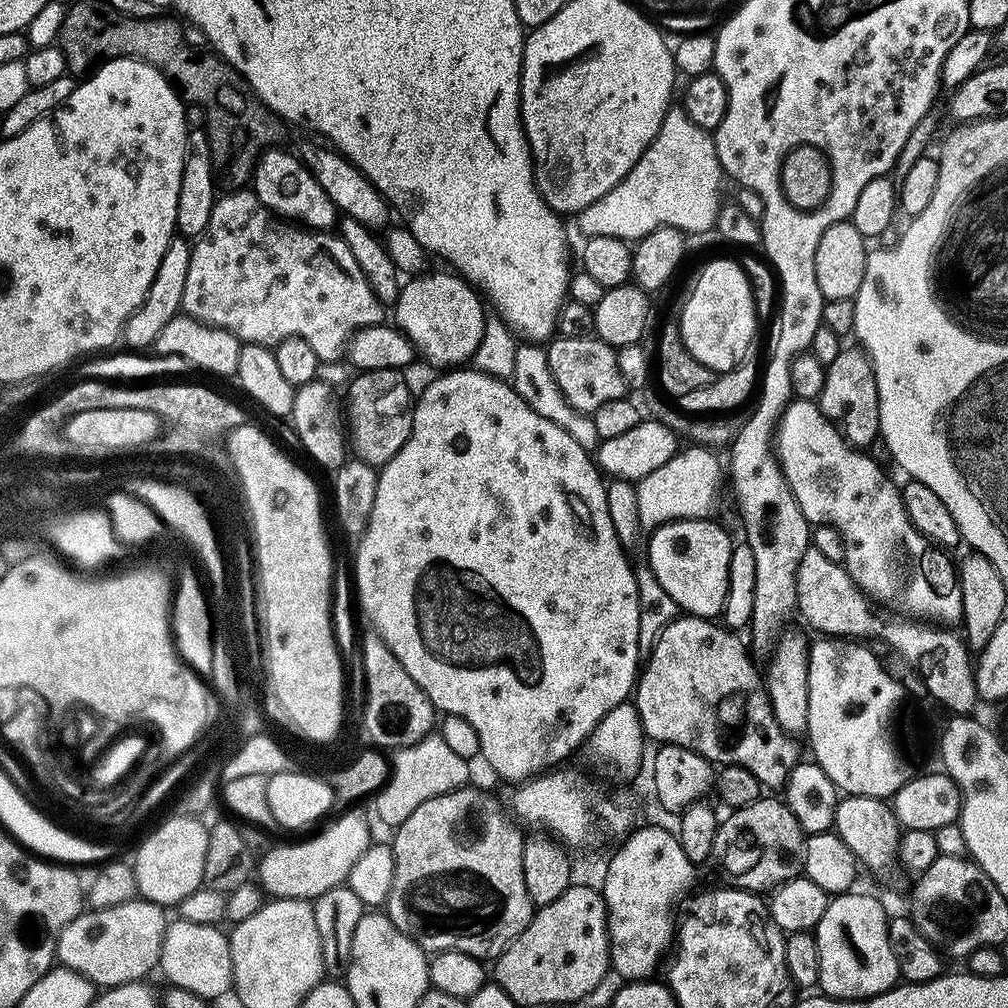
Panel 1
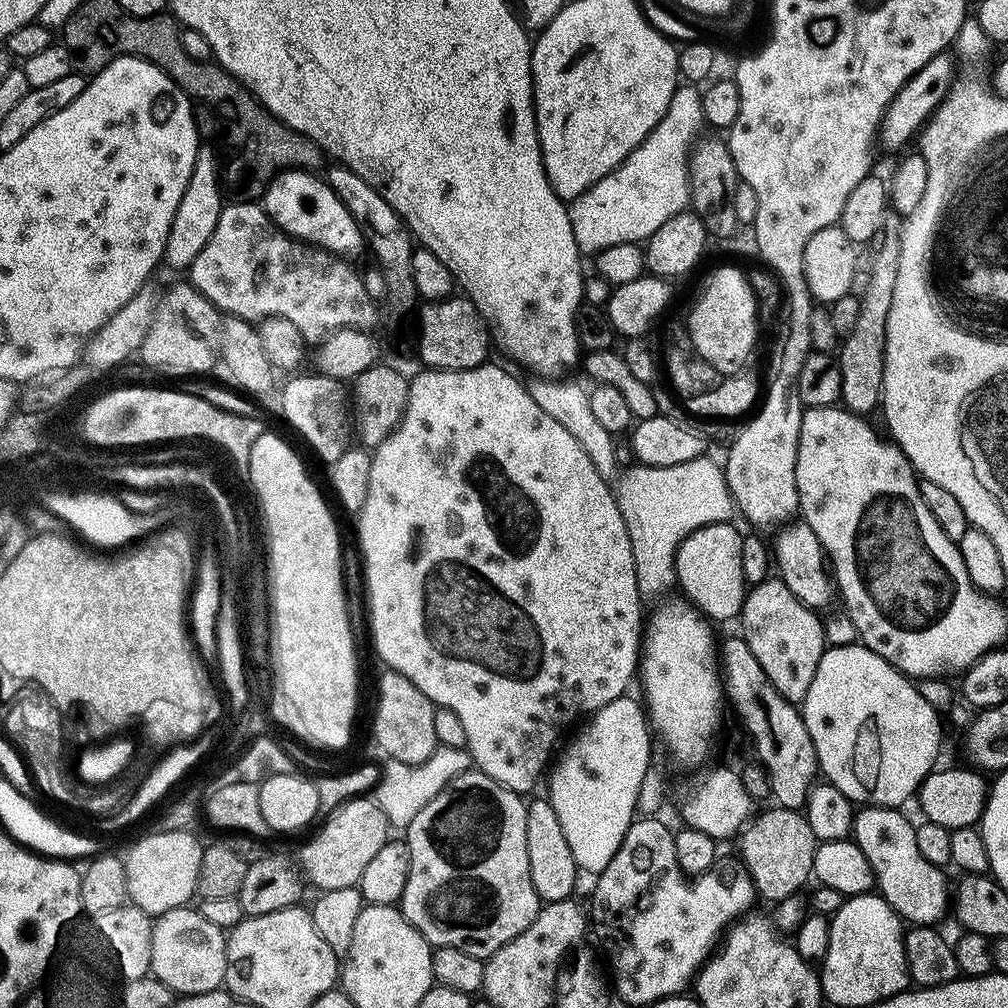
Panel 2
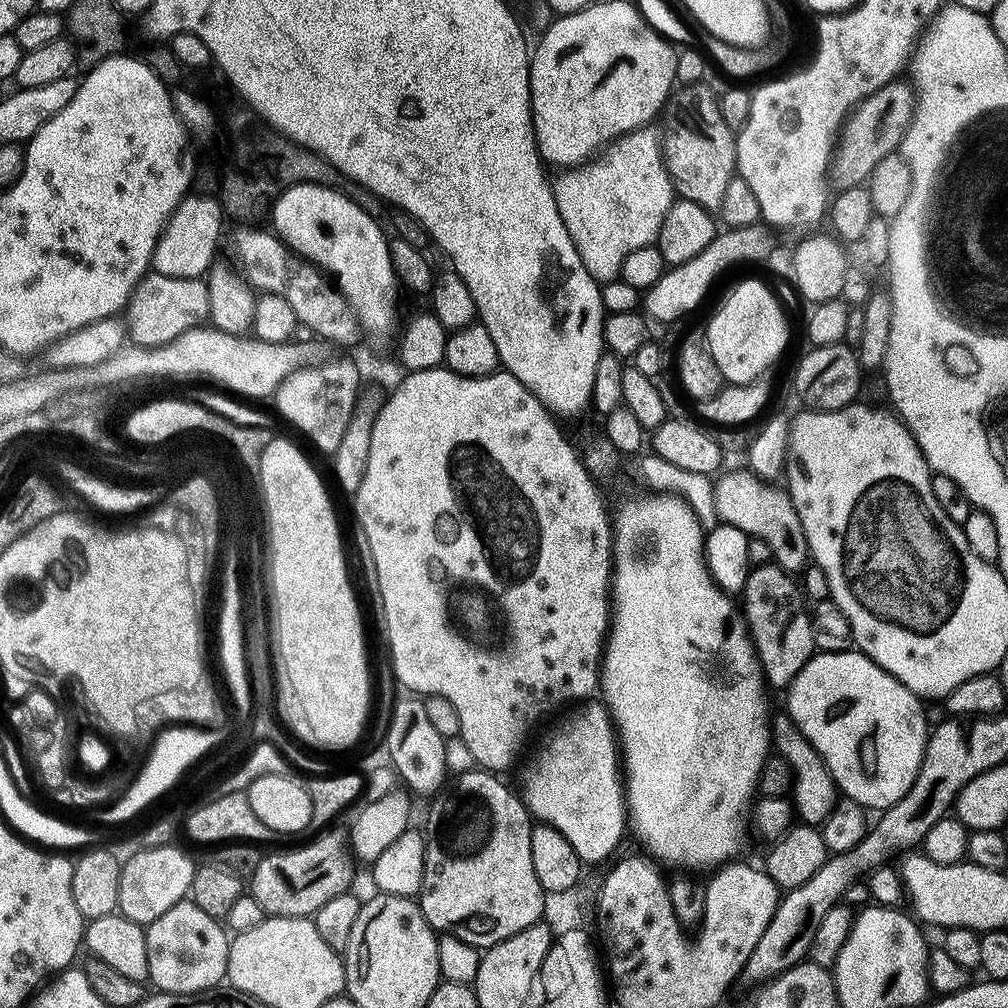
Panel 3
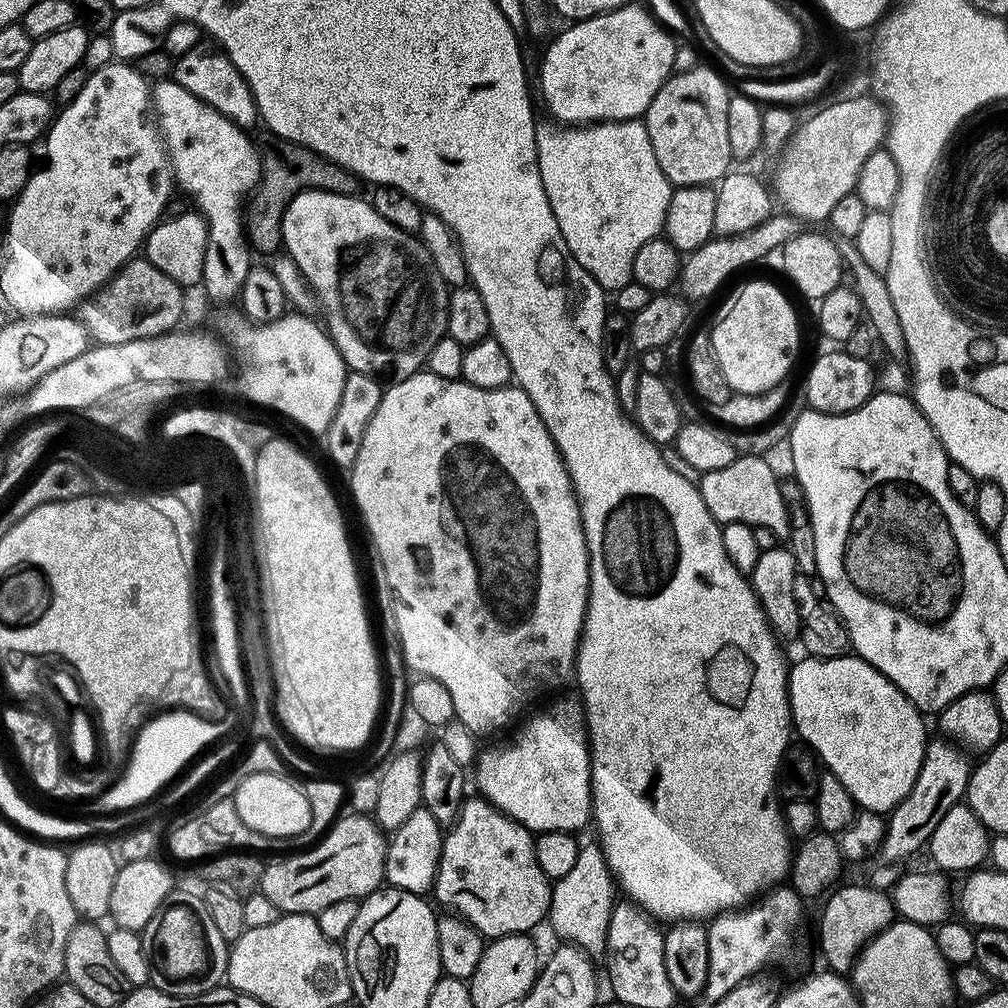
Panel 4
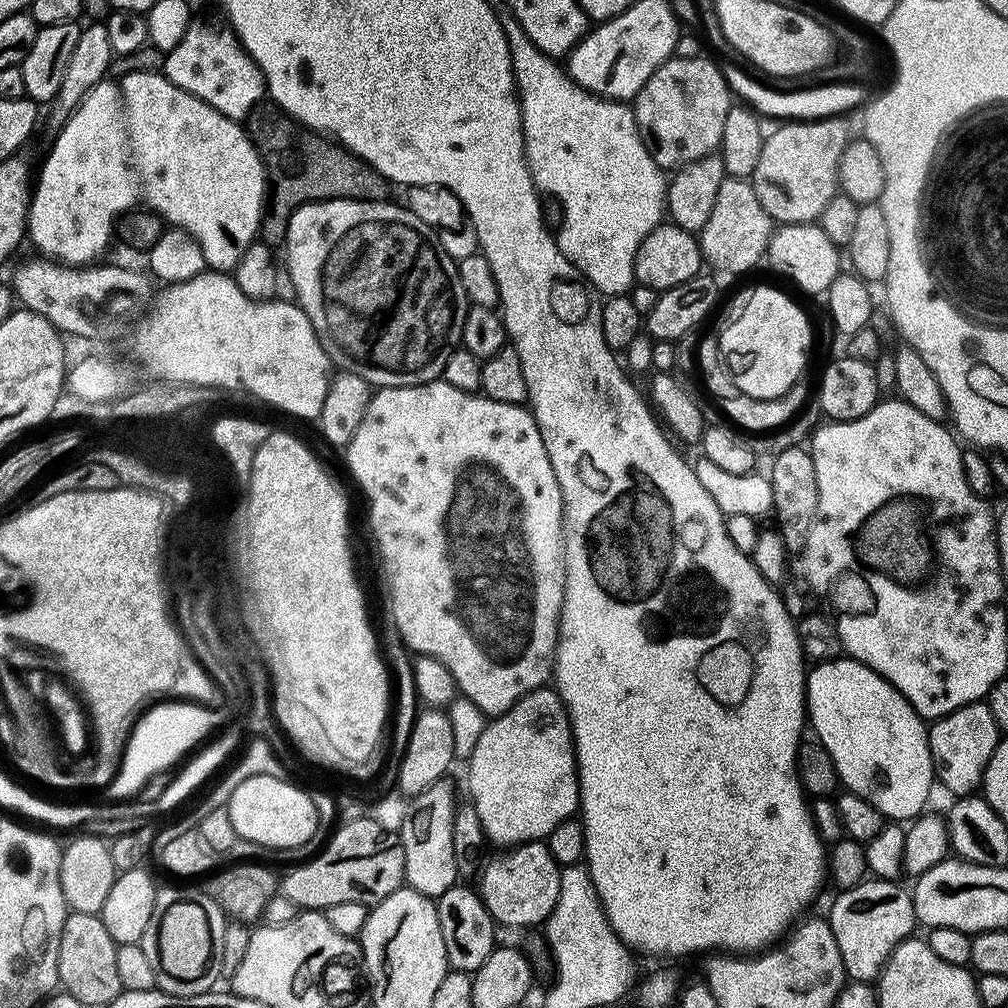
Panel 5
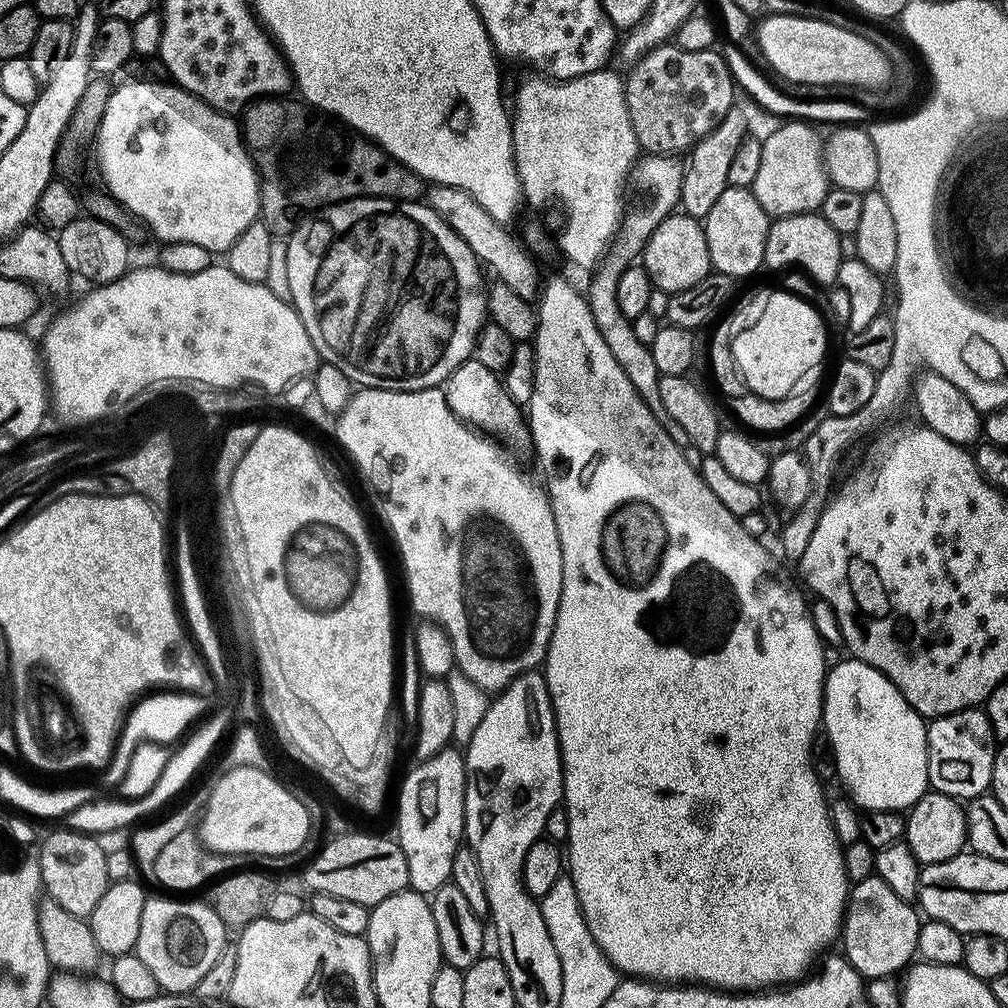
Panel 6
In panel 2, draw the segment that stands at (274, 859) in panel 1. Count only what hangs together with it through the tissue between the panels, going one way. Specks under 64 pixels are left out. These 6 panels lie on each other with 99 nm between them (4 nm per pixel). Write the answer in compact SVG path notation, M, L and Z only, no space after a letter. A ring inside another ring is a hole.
M356 806L337 808L327 817L324 829L309 844L300 848L299 867L307 883L311 887L313 884L320 892L357 887L362 878L362 870L366 870L366 865L372 861L374 854L378 854L378 850L382 850L382 846L390 839L390 825L380 808L352 807Z

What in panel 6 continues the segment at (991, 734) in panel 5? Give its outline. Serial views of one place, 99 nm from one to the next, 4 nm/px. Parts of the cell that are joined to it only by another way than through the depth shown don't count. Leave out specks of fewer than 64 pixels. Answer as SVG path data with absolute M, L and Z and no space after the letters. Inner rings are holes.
M977 706L938 716L929 719L927 725L929 789L952 796L961 802L985 795L992 787L998 741L992 735L990 718L983 707Z

